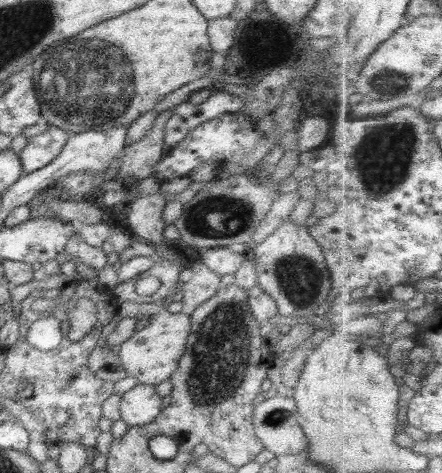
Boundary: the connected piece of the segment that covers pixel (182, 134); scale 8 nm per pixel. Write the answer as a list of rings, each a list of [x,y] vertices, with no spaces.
[[[224,91],[220,96],[213,94],[198,105],[184,100],[173,107],[173,115],[167,121],[165,145],[173,148],[187,136],[189,131],[193,131],[201,123],[221,114],[240,112],[243,104],[244,100],[239,96]]]

